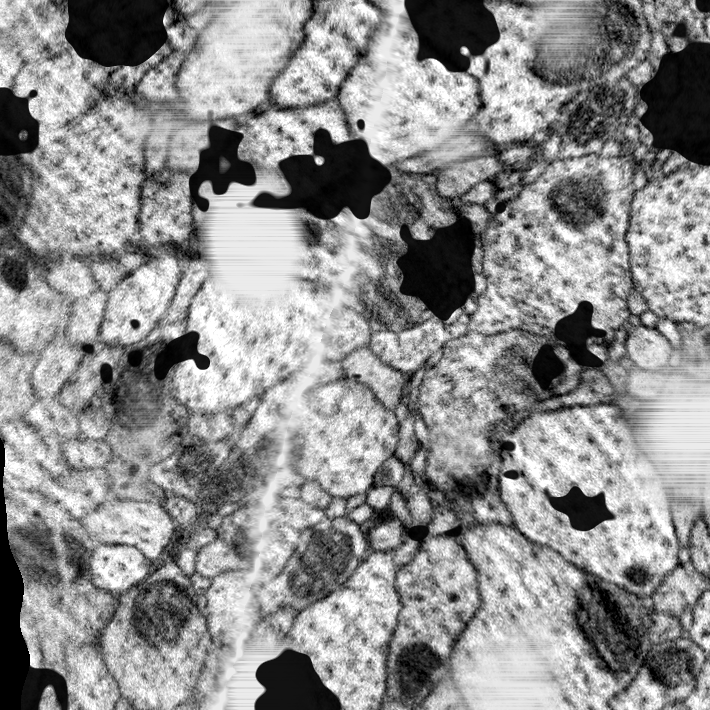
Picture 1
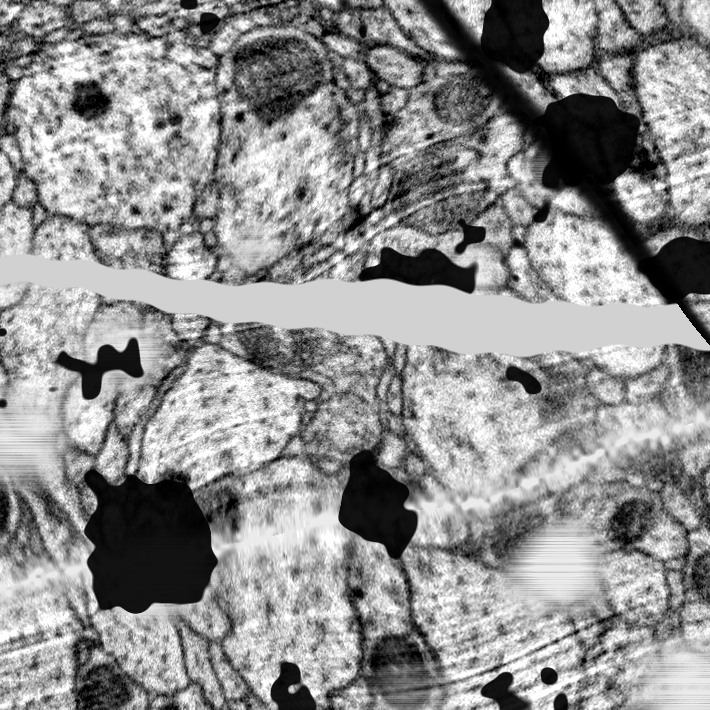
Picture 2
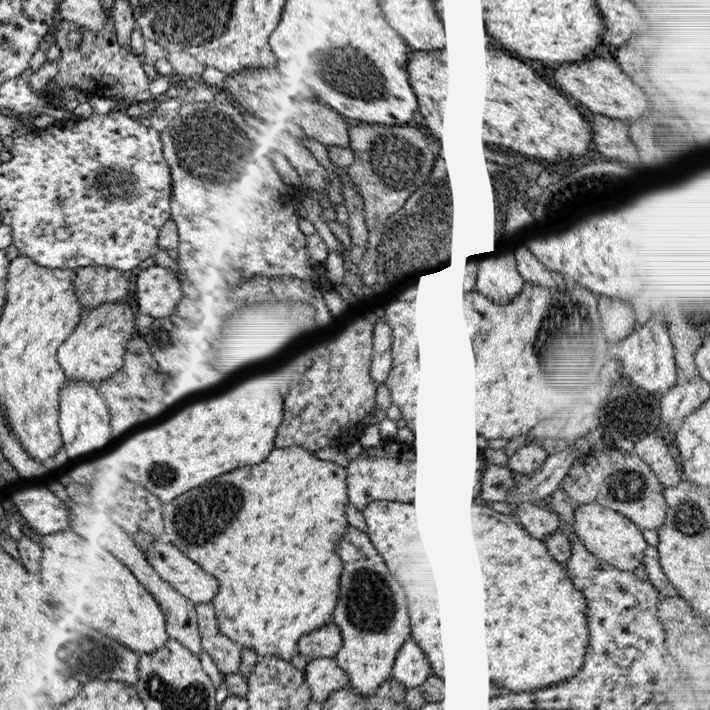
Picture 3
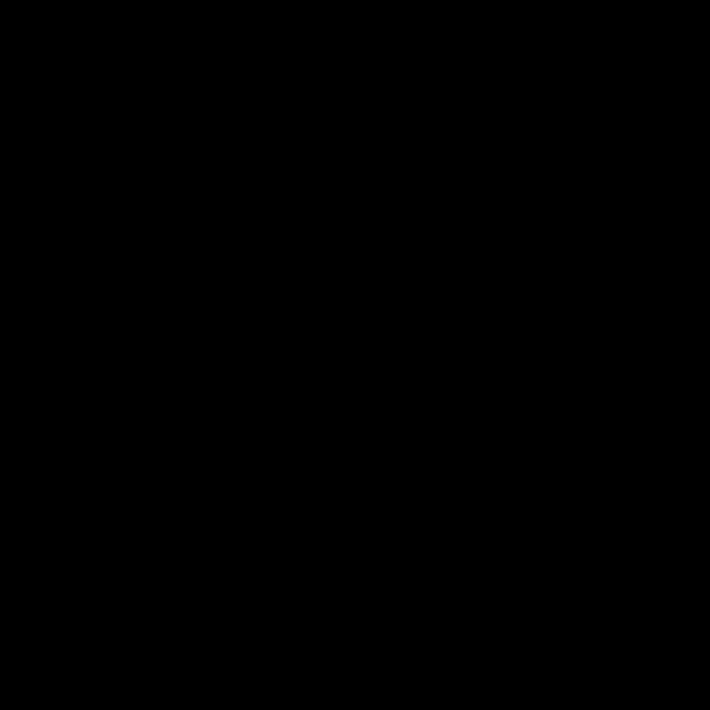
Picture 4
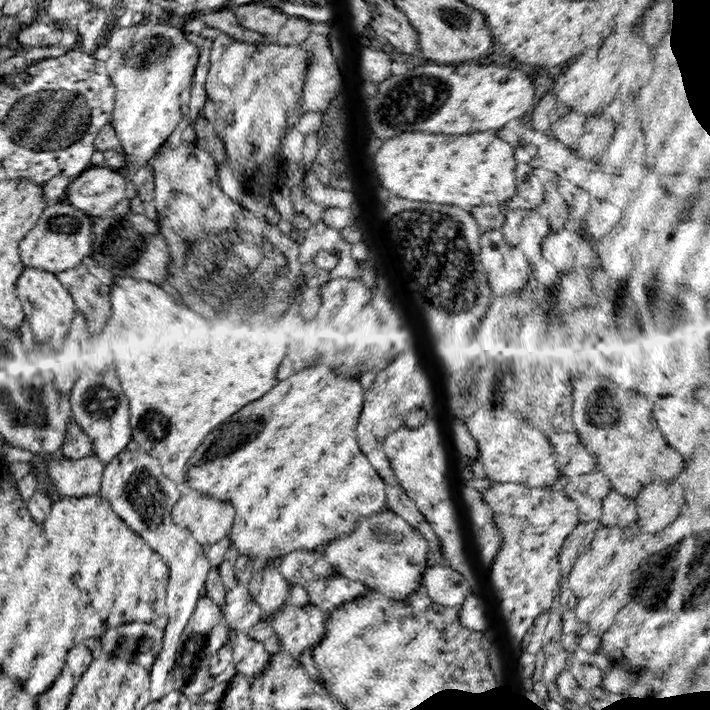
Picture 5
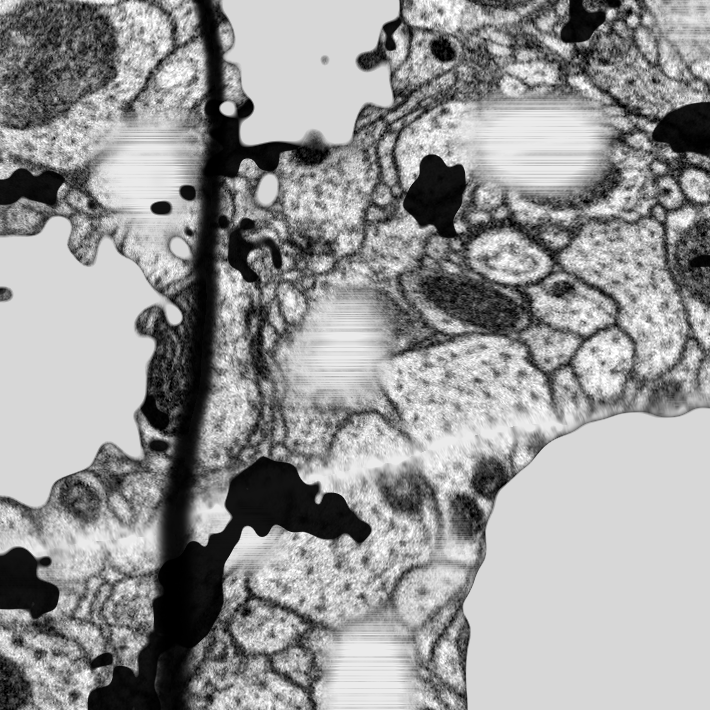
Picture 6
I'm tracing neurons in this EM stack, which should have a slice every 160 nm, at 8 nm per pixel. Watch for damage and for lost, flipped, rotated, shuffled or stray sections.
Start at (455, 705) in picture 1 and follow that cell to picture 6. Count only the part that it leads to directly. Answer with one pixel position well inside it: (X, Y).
(322, 642)

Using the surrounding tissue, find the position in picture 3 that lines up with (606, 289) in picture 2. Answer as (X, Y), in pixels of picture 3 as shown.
(593, 264)

